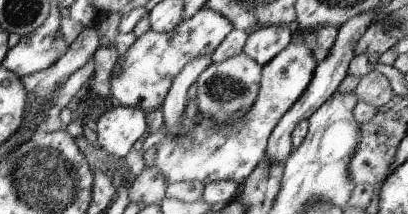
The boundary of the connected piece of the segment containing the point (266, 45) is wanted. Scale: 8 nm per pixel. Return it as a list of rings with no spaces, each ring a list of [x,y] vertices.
[[[285,25],[257,27],[248,33],[242,53],[254,63],[263,66],[289,45],[292,37]]]

